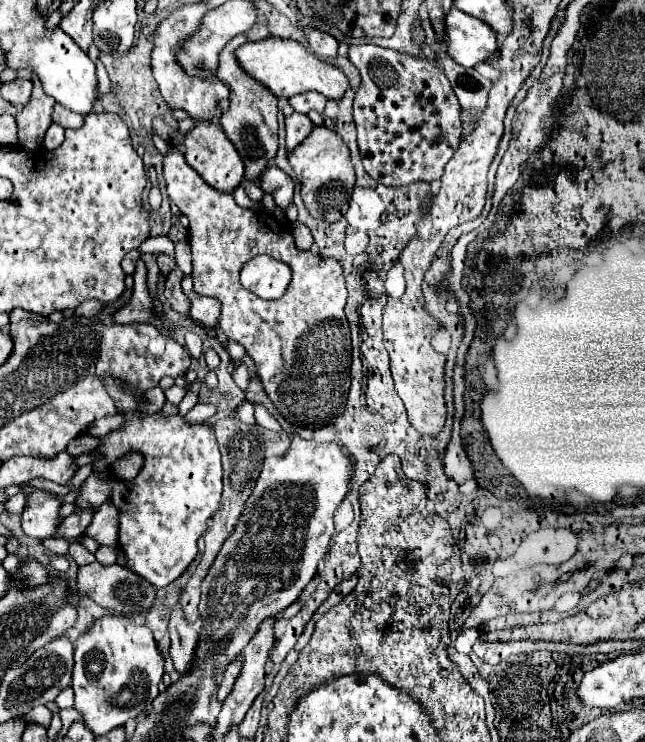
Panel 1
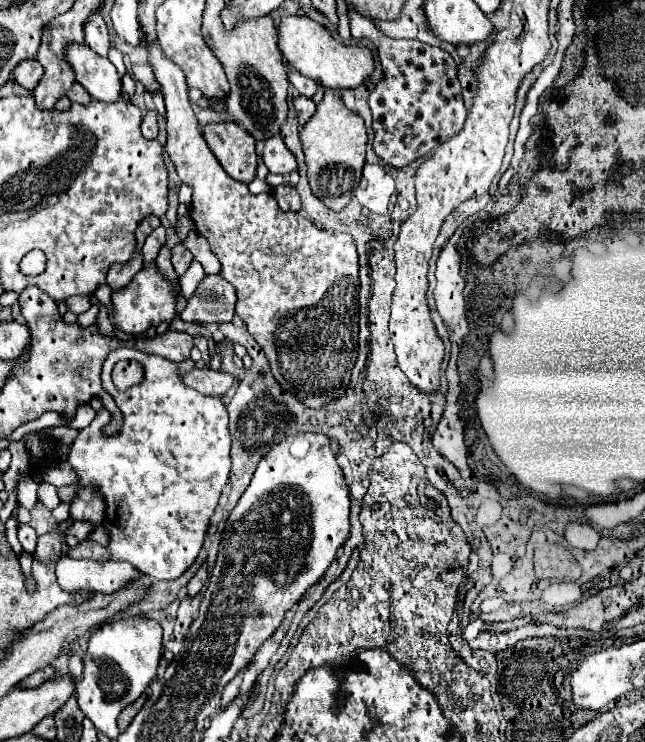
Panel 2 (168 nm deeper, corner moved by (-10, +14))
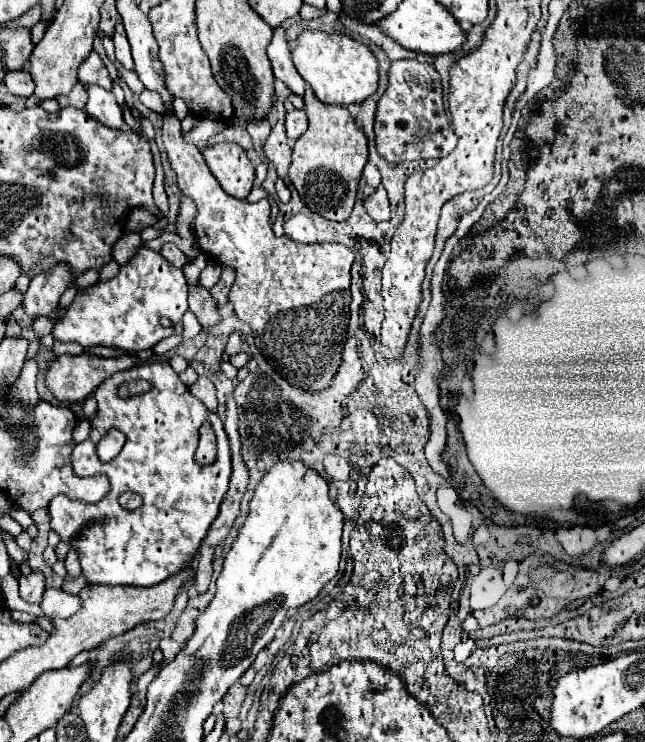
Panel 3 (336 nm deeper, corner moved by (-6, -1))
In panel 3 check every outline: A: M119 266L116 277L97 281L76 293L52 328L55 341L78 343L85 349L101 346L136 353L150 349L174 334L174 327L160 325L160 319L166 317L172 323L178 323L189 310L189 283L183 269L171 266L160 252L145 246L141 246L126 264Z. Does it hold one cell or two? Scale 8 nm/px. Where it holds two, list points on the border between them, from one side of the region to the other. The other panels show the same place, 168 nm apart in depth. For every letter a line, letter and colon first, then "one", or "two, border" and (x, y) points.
A: one

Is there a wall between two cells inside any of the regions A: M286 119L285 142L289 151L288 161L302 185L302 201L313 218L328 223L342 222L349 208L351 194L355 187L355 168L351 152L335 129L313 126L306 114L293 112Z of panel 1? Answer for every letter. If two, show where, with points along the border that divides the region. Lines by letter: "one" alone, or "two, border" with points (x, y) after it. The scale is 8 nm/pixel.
A: two, border (313, 126), (305, 138), (289, 151)

